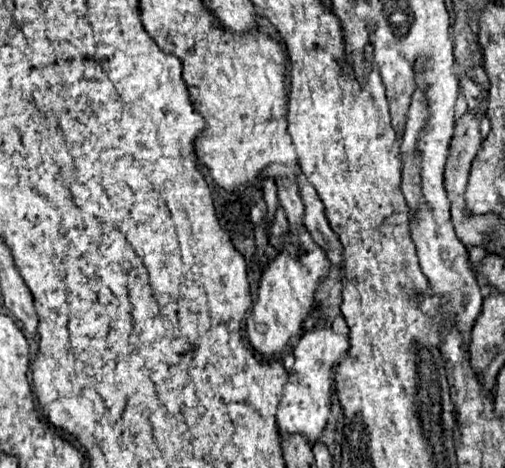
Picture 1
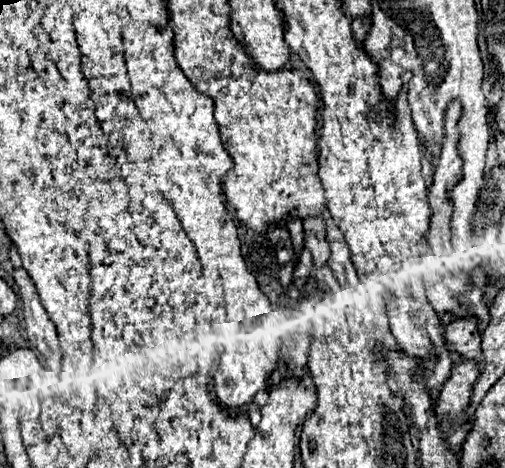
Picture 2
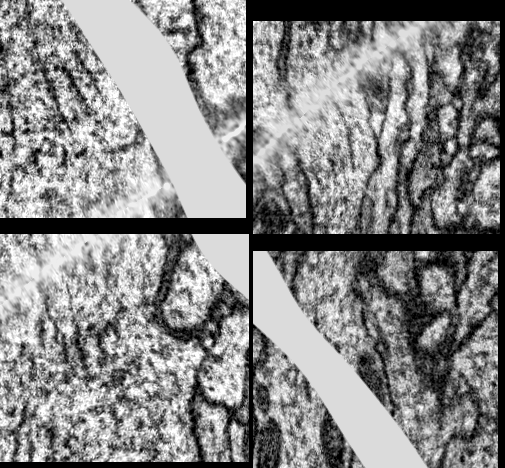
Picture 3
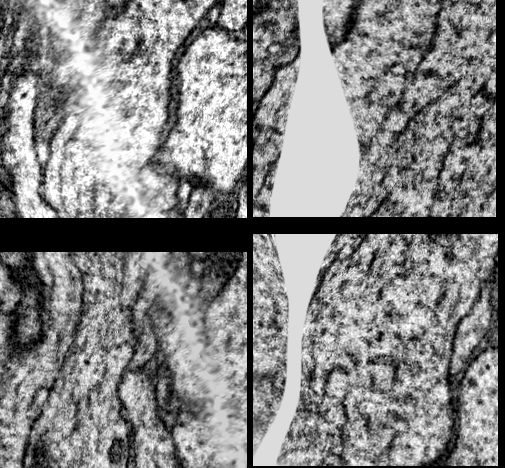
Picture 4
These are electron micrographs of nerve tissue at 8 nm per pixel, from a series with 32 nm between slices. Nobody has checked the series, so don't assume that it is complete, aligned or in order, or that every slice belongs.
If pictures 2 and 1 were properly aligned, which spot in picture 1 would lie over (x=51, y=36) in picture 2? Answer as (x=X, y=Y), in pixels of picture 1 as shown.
(x=15, y=3)

